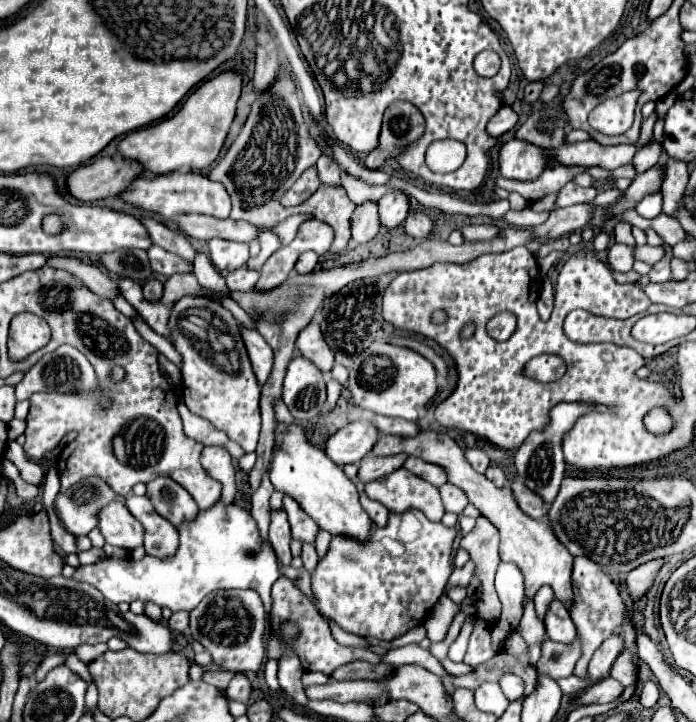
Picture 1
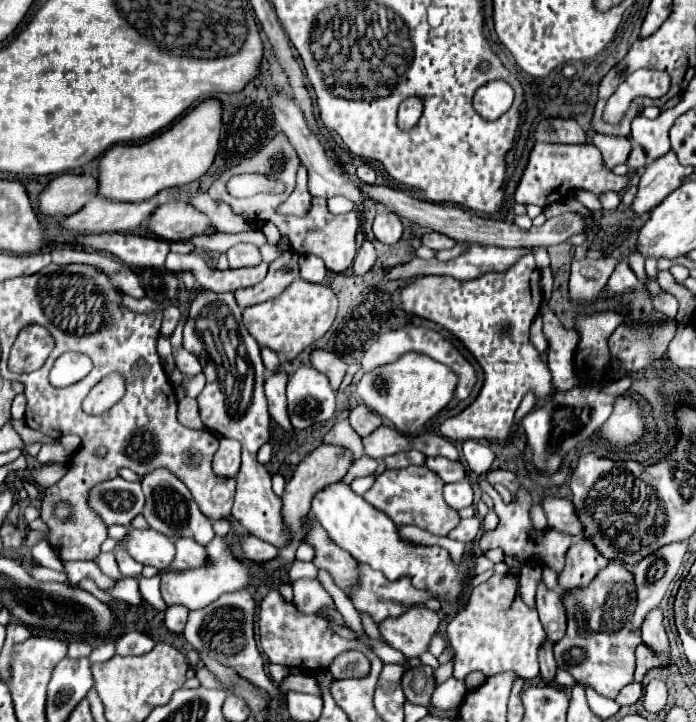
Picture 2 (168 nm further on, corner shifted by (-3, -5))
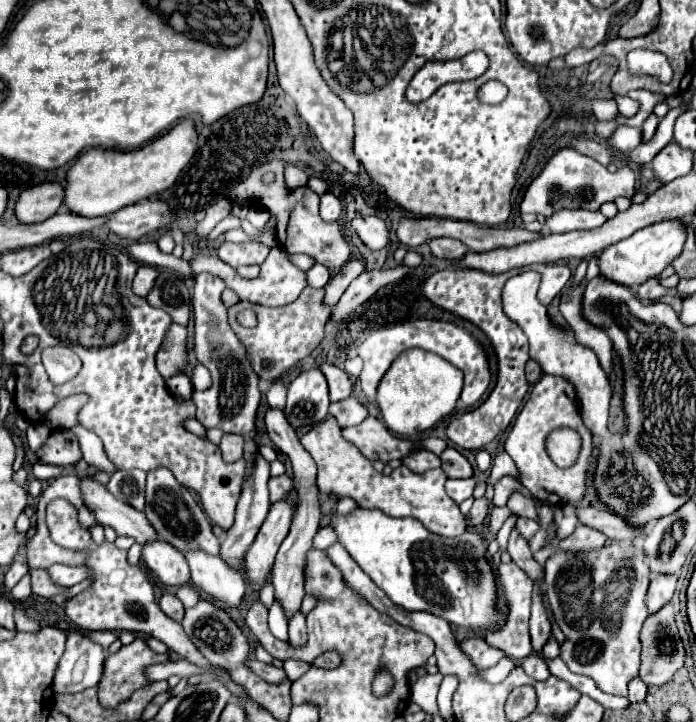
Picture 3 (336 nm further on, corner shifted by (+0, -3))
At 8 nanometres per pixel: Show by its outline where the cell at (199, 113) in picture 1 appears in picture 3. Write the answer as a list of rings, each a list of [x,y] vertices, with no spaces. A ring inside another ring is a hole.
[[[184,119],[162,137],[156,137],[154,141],[134,151],[124,153],[112,149],[90,149],[82,153],[66,171],[64,207],[72,213],[80,213],[82,217],[104,217],[124,205],[150,199],[174,183],[174,179],[196,153],[196,143],[198,135],[194,123]]]

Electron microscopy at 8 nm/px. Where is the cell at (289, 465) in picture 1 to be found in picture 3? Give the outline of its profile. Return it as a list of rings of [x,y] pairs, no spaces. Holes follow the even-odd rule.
[[[356,509],[350,515],[332,517],[332,527],[338,533],[340,543],[346,547],[350,557],[360,565],[364,573],[396,603],[406,611],[426,611],[436,617],[444,617],[448,623],[462,629],[492,629],[500,621],[500,609],[496,609],[496,573],[486,559],[486,541],[476,531],[468,529],[460,537],[440,537],[430,533],[416,519],[394,519],[376,509]]]

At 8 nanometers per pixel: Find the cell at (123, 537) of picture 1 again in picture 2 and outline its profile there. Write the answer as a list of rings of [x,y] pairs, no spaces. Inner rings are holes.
[[[131,525],[127,529],[127,553],[143,565],[149,563],[159,571],[167,571],[167,565],[175,557],[173,539],[167,539],[165,535],[159,535],[151,529],[135,529]]]

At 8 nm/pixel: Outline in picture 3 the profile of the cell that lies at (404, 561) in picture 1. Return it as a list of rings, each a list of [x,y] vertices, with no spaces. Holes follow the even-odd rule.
[[[484,495],[484,497],[480,497],[480,499],[476,499],[474,501],[474,505],[472,505],[472,509],[470,509],[470,513],[466,515],[466,523],[468,523],[468,527],[476,527],[476,525],[480,525],[484,519],[486,519],[486,515],[488,515],[488,509],[490,509],[490,499]]]

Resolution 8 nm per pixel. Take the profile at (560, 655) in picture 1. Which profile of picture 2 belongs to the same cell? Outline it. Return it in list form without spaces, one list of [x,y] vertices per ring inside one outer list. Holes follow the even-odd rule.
[[[611,561],[589,587],[567,593],[567,635],[553,645],[559,669],[569,671],[599,695],[613,699],[621,687],[633,681],[635,647],[641,643],[641,633],[631,633],[631,615],[635,611],[635,583],[633,573],[623,565]]]

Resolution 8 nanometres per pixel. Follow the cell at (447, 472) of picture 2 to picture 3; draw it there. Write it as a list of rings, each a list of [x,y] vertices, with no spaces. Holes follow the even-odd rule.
[[[446,447],[440,459],[442,459],[442,469],[450,479],[466,479],[474,475],[474,469],[468,463],[468,459],[462,453],[458,453],[458,449],[454,447]]]

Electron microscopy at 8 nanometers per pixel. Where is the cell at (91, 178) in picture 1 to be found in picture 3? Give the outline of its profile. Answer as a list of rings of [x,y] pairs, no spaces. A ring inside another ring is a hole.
[[[40,183],[20,193],[14,213],[20,223],[38,223],[56,215],[62,207],[64,187],[60,183]]]

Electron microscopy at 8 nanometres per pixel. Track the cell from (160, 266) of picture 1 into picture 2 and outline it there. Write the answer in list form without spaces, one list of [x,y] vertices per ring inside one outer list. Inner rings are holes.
[[[169,253],[163,267],[175,275],[189,271],[193,275],[197,287],[203,287],[203,289],[215,291],[215,293],[225,293],[225,291],[235,293],[239,287],[251,287],[251,285],[263,281],[263,277],[267,275],[267,263],[259,263],[255,267],[219,271],[219,269],[211,267],[209,263],[205,263],[205,259],[199,257],[197,253],[185,253],[185,255]]]

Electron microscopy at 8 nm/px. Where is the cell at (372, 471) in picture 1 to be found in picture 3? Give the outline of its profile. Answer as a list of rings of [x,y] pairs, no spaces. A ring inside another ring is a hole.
[[[418,451],[414,455],[406,455],[404,457],[404,465],[408,469],[412,469],[414,473],[424,473],[428,469],[440,467],[440,457],[434,455],[432,451]]]

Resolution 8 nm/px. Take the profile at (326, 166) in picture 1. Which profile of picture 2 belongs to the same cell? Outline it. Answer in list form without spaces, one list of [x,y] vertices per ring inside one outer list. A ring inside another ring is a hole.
[[[331,197],[329,201],[327,201],[327,205],[329,205],[329,211],[331,213],[347,213],[347,211],[351,211],[351,209],[355,209],[355,203],[351,203],[351,199],[347,199],[347,197]]]

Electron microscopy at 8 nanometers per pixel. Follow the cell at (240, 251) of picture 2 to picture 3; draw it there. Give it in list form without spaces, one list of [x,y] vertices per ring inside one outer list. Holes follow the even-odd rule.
[[[224,241],[218,247],[218,257],[232,267],[240,265],[262,265],[270,247],[262,243],[228,243]]]

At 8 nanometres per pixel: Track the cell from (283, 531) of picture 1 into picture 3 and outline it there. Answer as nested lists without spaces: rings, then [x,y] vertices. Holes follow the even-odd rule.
[[[200,273],[196,275],[194,285],[194,353],[198,361],[212,373],[212,387],[206,391],[194,391],[192,399],[198,407],[196,419],[206,427],[218,427],[224,433],[238,433],[246,439],[244,447],[244,459],[248,461],[248,469],[252,467],[252,459],[256,455],[256,409],[260,403],[260,389],[256,373],[252,371],[244,345],[240,339],[232,333],[228,319],[226,319],[226,307],[220,301],[220,293],[224,291],[224,281],[212,273]]]

